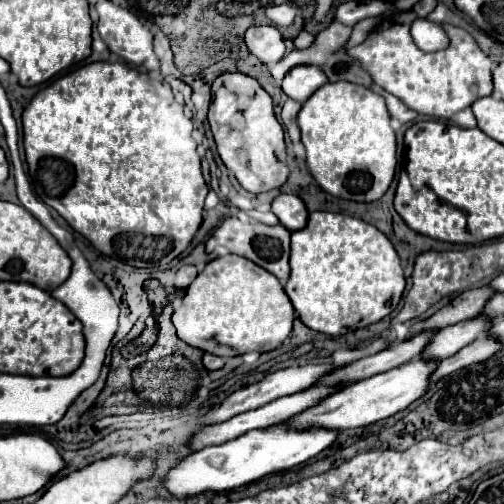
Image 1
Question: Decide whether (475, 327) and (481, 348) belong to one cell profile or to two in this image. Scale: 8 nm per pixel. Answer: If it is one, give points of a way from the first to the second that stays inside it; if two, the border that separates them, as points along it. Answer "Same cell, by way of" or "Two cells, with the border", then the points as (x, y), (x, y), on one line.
Two cells, with the border (438, 363), (456, 354), (461, 348), (471, 344), (477, 338), (483, 337)

